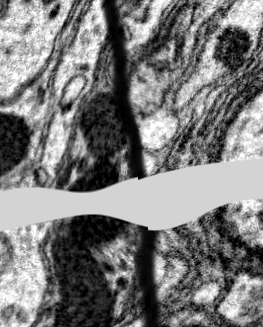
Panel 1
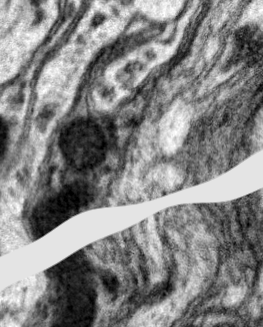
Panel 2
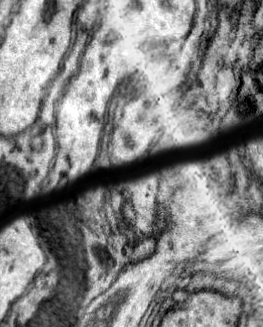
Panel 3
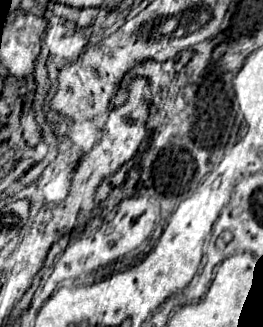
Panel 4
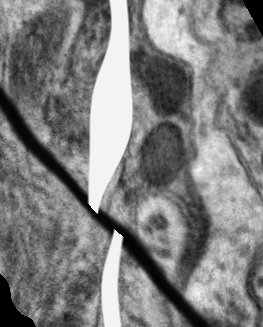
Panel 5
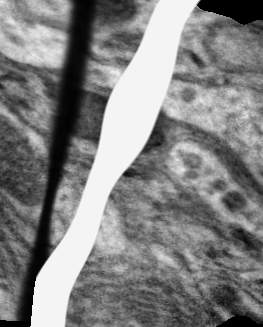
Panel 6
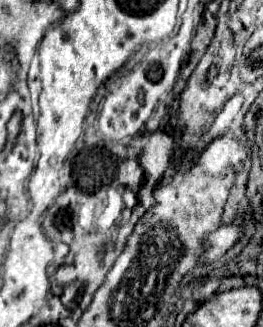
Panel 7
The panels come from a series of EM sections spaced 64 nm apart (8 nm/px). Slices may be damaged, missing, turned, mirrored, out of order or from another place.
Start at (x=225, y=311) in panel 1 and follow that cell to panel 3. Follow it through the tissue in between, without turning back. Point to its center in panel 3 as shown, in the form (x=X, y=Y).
(x=257, y=245)

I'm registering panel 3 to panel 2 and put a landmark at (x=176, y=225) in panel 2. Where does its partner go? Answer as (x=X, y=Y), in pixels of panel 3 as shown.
(x=167, y=200)

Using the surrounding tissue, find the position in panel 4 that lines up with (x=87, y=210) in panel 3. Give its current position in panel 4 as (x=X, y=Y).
(x=184, y=115)

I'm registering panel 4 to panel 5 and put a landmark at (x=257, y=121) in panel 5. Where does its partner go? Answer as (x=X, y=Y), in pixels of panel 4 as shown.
(x=255, y=214)

